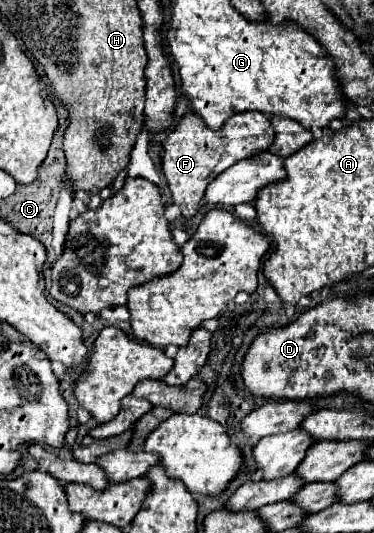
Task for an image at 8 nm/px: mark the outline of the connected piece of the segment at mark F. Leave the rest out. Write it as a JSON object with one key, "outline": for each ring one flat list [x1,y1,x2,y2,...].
{"outline":[[246,111,232,115,220,131,214,131,208,129,208,125,198,115,190,113,178,123,176,129,168,131,168,139,164,143,162,169,168,179,172,199,186,219,192,219,198,213,208,183,214,181,222,171,226,171,242,159,254,157,270,149,270,145,274,143,274,127,270,119,272,117,266,113]]}

